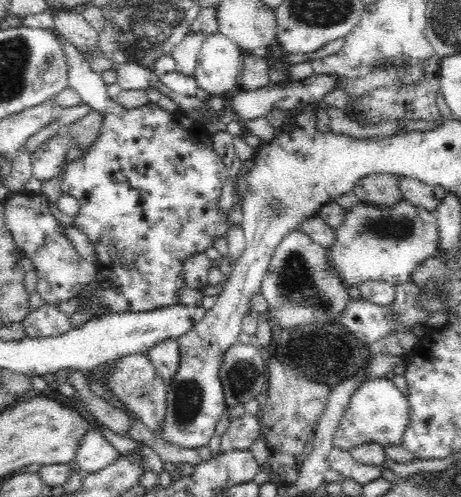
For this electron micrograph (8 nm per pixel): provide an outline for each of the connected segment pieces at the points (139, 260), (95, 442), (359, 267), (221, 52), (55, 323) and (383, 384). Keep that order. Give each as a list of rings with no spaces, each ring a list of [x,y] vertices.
[[[68,42],[68,49],[64,47],[66,60],[69,68],[69,83],[68,87],[74,89],[85,104],[88,104],[91,109],[104,115],[104,120],[101,126],[101,133],[98,140],[90,146],[87,153],[83,157],[74,159],[68,163],[64,168],[64,173],[60,175],[62,185],[62,194],[70,194],[74,196],[80,203],[78,214],[74,217],[74,222],[71,226],[80,229],[90,240],[94,242],[93,248],[98,253],[97,273],[95,279],[85,284],[84,288],[79,292],[81,300],[79,307],[84,310],[86,306],[102,306],[98,315],[103,313],[114,312],[148,312],[166,306],[174,306],[180,303],[180,290],[186,286],[185,278],[182,274],[182,265],[184,262],[199,253],[204,253],[207,248],[214,244],[214,240],[218,240],[220,236],[227,236],[229,229],[228,219],[226,213],[220,212],[218,207],[218,200],[222,192],[224,182],[228,180],[229,168],[224,165],[224,162],[218,157],[214,147],[212,147],[213,134],[209,132],[205,121],[197,121],[196,119],[188,118],[180,112],[170,113],[165,112],[158,106],[158,104],[147,103],[142,104],[140,108],[123,108],[114,101],[107,93],[107,85],[102,81],[101,75],[94,72],[92,67],[88,65],[88,61],[82,57],[81,52],[77,50],[70,42]]]
[[[88,430],[80,442],[75,462],[83,475],[103,470],[120,456],[116,448],[106,441],[99,430]]]
[[[400,200],[390,208],[358,202],[346,210],[340,228],[334,228],[334,244],[328,248],[330,269],[334,269],[344,285],[367,280],[397,285],[410,280],[414,269],[438,253],[438,223],[433,211],[418,208]]]
[[[222,34],[208,35],[202,44],[193,77],[211,96],[225,98],[239,88],[243,52]]]
[[[46,303],[30,310],[21,323],[25,328],[25,336],[34,338],[61,335],[73,328],[69,317],[58,306]]]
[[[391,376],[366,379],[352,393],[349,405],[333,434],[332,445],[340,450],[352,450],[356,446],[376,443],[382,447],[400,446],[402,436],[410,424],[410,403],[408,397],[396,387]]]

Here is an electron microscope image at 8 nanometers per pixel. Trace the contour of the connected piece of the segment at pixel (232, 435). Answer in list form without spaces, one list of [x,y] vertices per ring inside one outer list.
[[[245,413],[243,416],[230,420],[229,426],[221,436],[222,453],[233,450],[249,450],[254,441],[262,436],[260,416]]]

